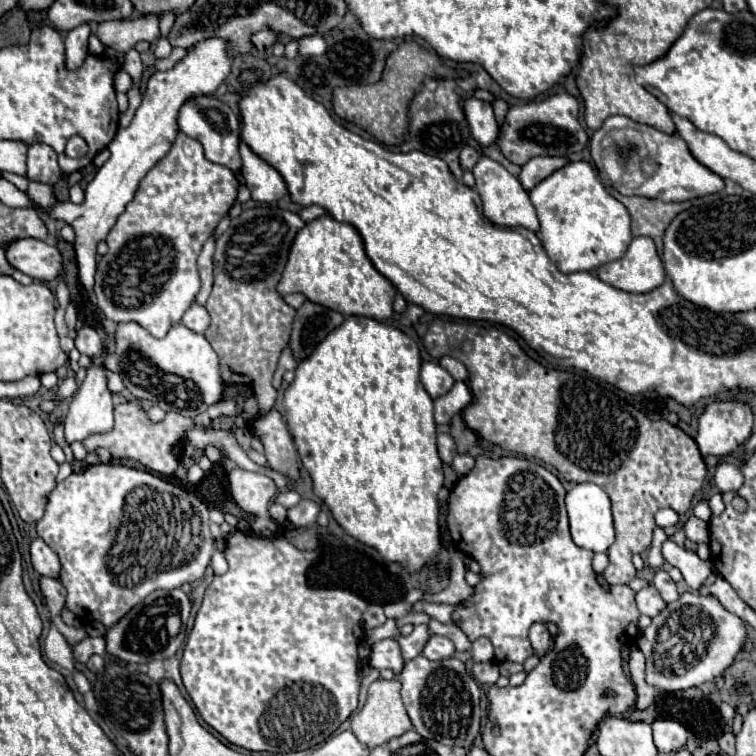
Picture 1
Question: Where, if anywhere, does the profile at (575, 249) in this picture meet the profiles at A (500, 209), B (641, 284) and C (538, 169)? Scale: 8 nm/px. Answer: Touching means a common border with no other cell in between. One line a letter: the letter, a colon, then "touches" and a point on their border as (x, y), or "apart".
A: touches (535, 212)
B: touches (617, 258)
C: touches (549, 174)

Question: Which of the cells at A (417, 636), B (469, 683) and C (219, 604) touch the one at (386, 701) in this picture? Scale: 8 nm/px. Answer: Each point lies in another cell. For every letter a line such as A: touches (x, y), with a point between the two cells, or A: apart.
A: apart
B: touches (402, 702)
C: touches (353, 712)

